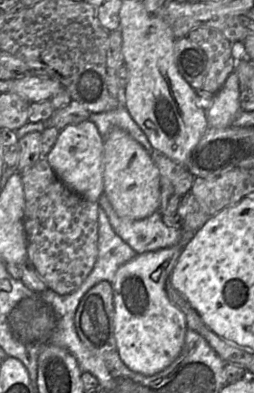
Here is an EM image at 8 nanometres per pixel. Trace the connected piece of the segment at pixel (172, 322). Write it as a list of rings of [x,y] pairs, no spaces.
[[[195,199],[190,212],[184,217],[183,226],[180,229],[181,238],[177,244],[155,251],[139,253],[116,272],[112,282],[115,307],[115,341],[121,360],[136,373],[153,376],[163,371],[177,358],[183,348],[188,329],[185,315],[169,299],[166,284],[182,251],[210,217]]]

